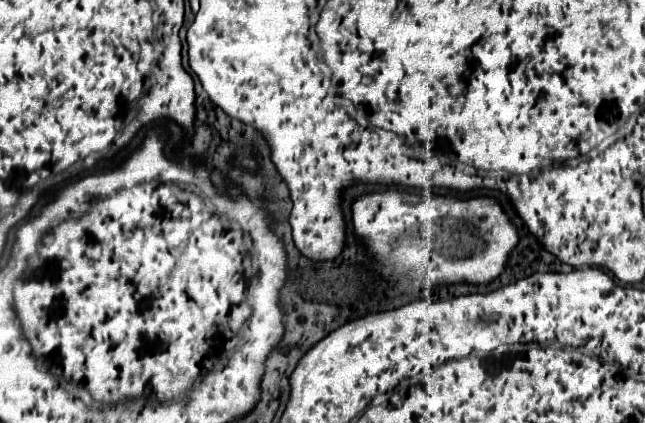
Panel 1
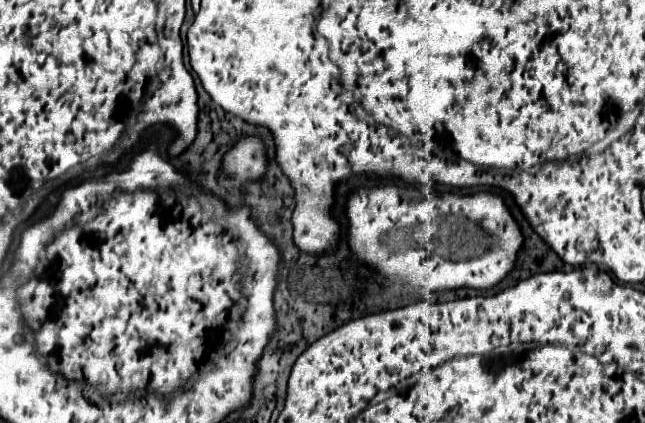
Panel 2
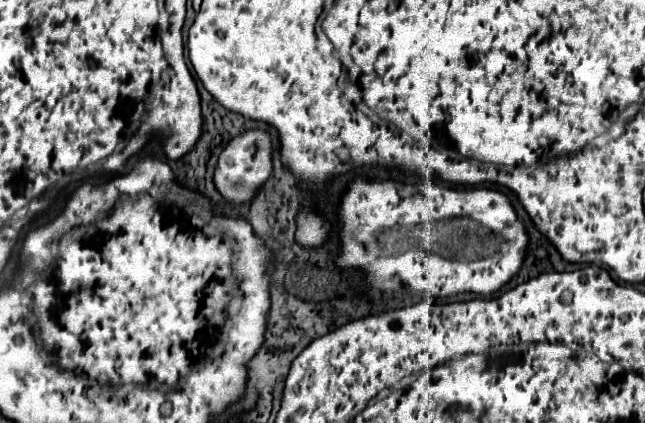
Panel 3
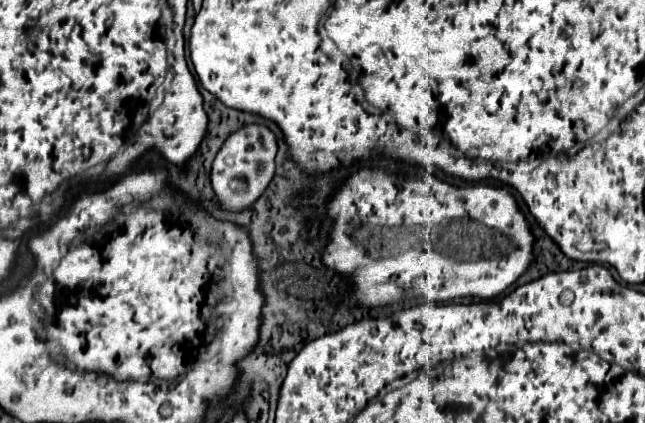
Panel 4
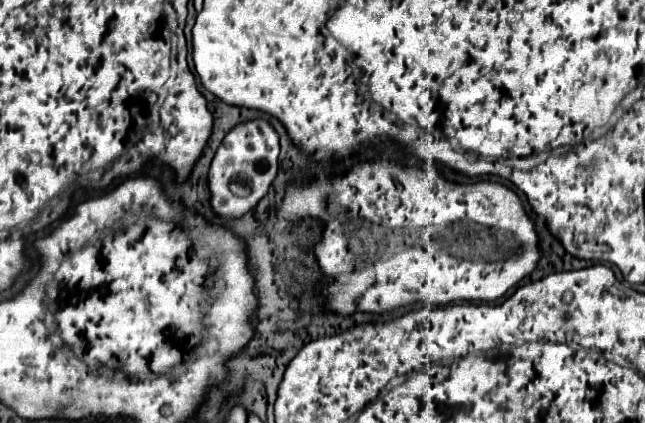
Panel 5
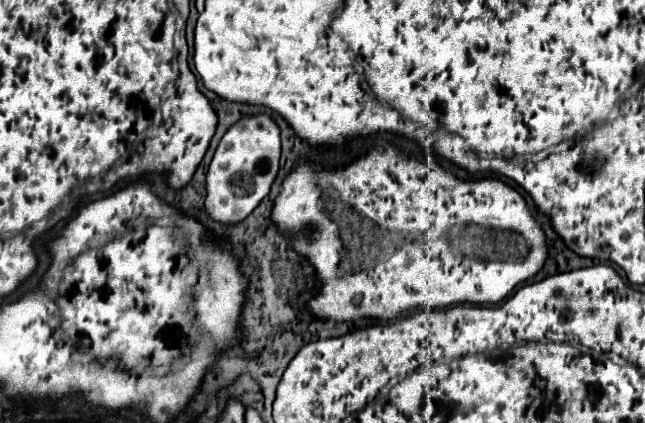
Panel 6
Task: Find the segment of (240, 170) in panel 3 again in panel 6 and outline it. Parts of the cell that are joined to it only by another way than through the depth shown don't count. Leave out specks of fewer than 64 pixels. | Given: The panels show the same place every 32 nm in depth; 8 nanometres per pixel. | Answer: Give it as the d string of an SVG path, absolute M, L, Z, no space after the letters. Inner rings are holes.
M248 116L234 124L220 140L220 146L206 174L206 212L210 218L220 220L222 224L244 220L252 208L256 208L260 200L270 192L270 186L278 174L278 162L280 132L270 116Z

